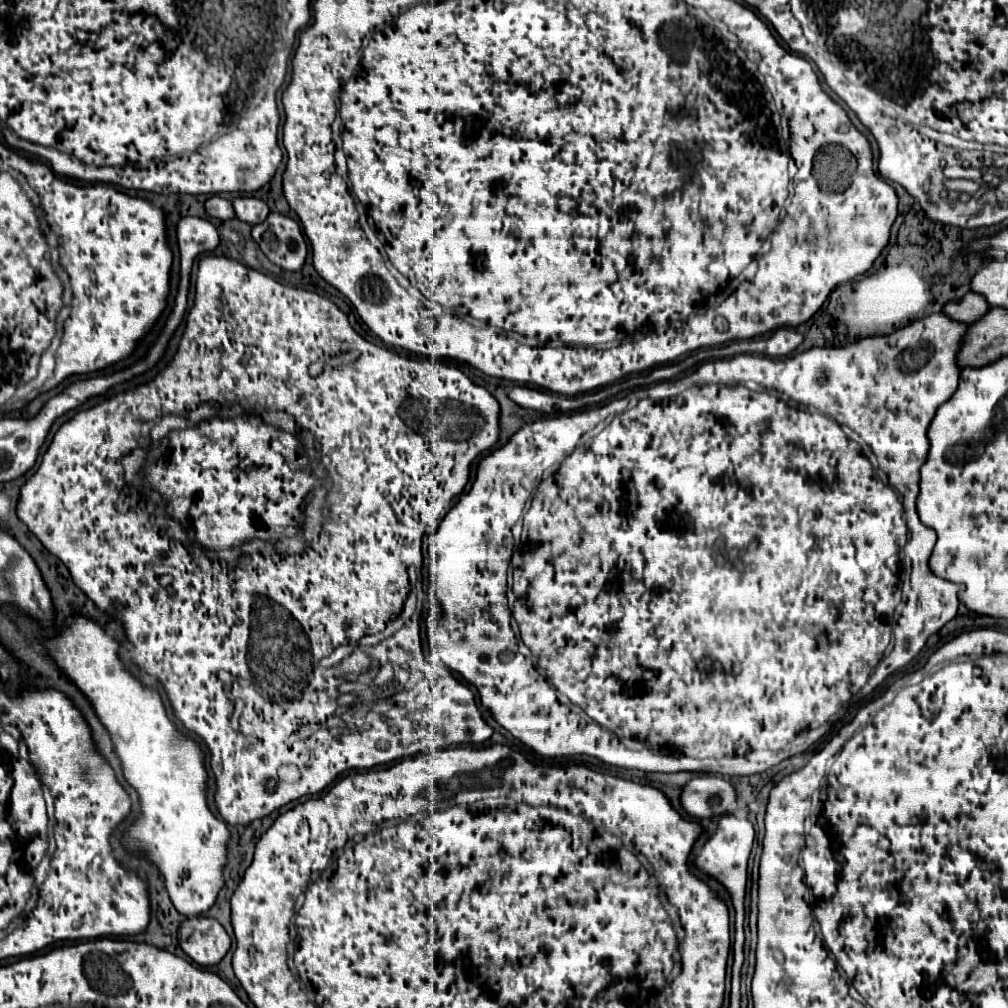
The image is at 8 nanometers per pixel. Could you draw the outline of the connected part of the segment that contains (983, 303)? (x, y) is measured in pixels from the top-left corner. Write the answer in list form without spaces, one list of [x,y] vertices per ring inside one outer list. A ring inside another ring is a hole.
[[[969,292],[961,300],[949,302],[943,310],[945,310],[945,314],[957,318],[959,322],[969,322],[971,324],[971,322],[983,318],[989,312],[989,302],[981,294]]]

